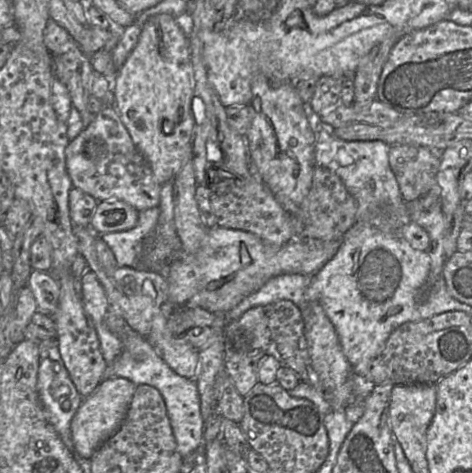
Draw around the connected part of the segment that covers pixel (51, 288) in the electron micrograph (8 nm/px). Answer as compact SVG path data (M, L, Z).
M33 270L26 287L32 291L39 311L51 316L56 314L60 302L61 286L51 273Z

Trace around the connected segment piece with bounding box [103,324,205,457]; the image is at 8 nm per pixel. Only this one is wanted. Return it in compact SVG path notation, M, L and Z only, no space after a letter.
M128 324L124 333L118 338L122 342L122 351L113 363L107 365L103 380L123 377L132 381L136 386L150 385L156 388L165 401L178 452L184 457L198 450L203 442L205 422L201 417L200 397L195 379L178 375L146 338L134 331Z

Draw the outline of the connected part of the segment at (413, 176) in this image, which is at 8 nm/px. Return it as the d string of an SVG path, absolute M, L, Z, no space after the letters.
M390 146L389 164L405 203L425 195L433 188L442 155L443 150L434 147Z

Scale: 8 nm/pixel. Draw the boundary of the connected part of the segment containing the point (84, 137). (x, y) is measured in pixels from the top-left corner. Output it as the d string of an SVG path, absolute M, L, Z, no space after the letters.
M105 106L67 145L66 168L73 188L78 188L98 202L118 200L138 211L158 207L162 186L155 179L144 156L134 145L115 107Z

